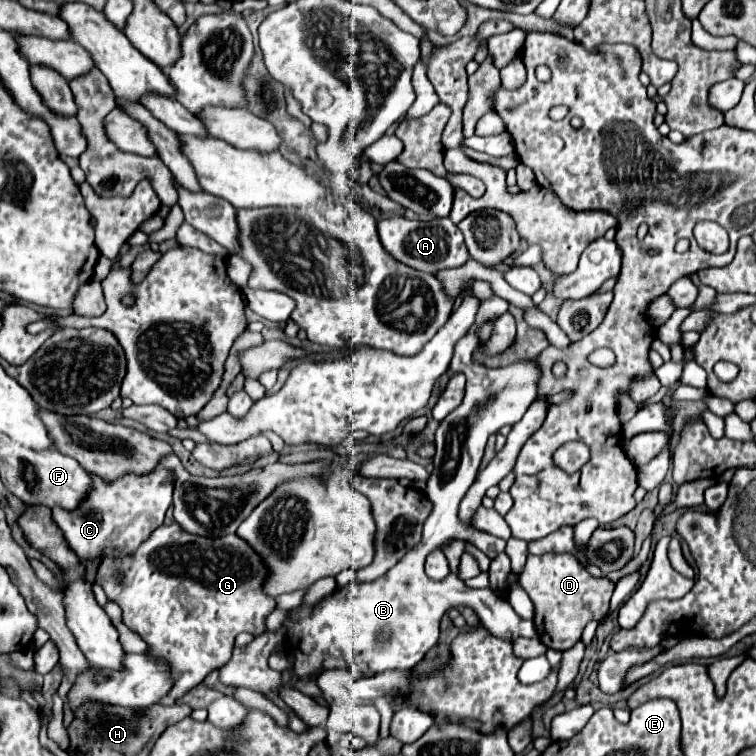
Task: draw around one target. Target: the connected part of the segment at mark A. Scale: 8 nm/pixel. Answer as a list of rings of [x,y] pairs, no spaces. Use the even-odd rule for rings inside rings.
[[[394,216],[378,224],[378,236],[386,252],[390,252],[398,262],[422,272],[434,274],[434,270],[462,266],[464,262],[470,260],[470,254],[464,244],[464,236],[450,218],[434,218],[428,222],[418,222],[418,220]]]

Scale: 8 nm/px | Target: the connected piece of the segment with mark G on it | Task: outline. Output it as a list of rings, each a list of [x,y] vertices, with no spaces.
[[[174,522],[156,528],[134,550],[134,554],[106,550],[94,580],[106,590],[108,600],[116,602],[122,608],[124,624],[136,630],[150,646],[150,656],[162,656],[170,660],[174,668],[174,690],[170,690],[170,694],[162,700],[162,704],[170,706],[188,690],[198,686],[212,670],[222,668],[230,660],[234,638],[240,632],[250,632],[254,636],[266,632],[266,616],[276,608],[274,598],[264,592],[268,576],[270,570],[264,564],[262,556],[238,534],[204,538],[202,558],[202,540],[196,534],[188,534]]]

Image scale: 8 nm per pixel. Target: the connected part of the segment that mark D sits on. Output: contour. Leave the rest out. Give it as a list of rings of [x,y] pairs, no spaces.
[[[548,552],[542,556],[528,554],[526,566],[520,574],[520,584],[532,598],[536,606],[534,614],[534,626],[538,632],[538,638],[552,650],[568,650],[572,648],[580,638],[588,622],[608,616],[610,612],[610,596],[614,592],[614,582],[606,576],[594,578],[586,572],[586,568],[574,558],[574,554],[560,554],[560,552]]]

